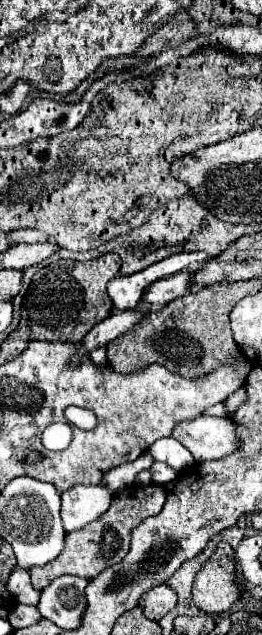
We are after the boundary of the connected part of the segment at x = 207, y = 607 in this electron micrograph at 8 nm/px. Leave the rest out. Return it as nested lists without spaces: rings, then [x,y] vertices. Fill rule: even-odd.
[[[226,542],[218,544],[206,566],[196,574],[192,586],[192,600],[200,610],[206,614],[222,614],[240,600],[238,586],[232,582],[234,566],[234,550]]]

